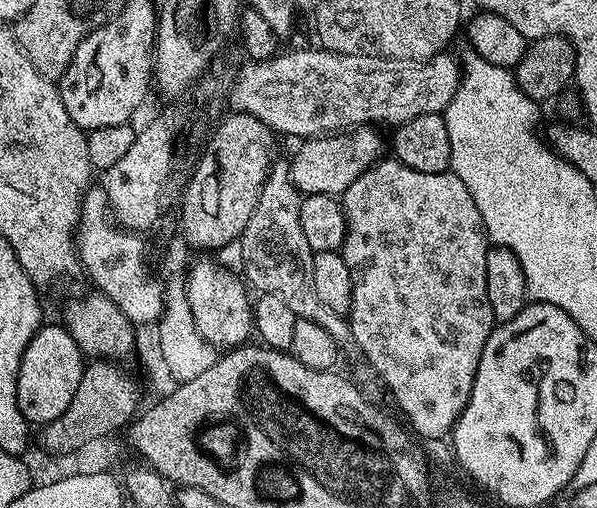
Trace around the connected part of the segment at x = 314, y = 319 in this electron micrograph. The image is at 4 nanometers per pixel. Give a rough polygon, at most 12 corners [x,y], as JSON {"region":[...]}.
{"region":[[275,158],[239,239],[255,292],[352,341],[314,291],[291,164]]}

